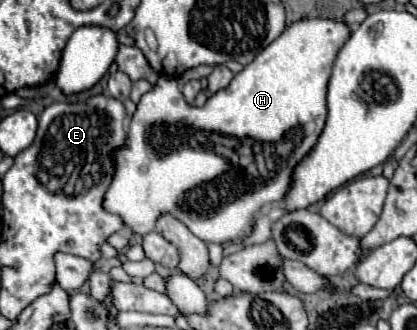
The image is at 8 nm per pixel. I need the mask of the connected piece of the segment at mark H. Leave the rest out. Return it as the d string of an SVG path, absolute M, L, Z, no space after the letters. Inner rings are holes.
M298 20L268 44L232 82L212 94L204 106L186 104L176 92L176 80L160 76L154 88L142 94L126 132L126 144L114 152L114 176L104 196L104 208L122 218L134 234L154 230L158 216L172 214L204 242L224 244L248 236L254 216L264 204L282 202L292 186L292 172L316 146L326 124L326 86L338 50L350 32L336 20Z

